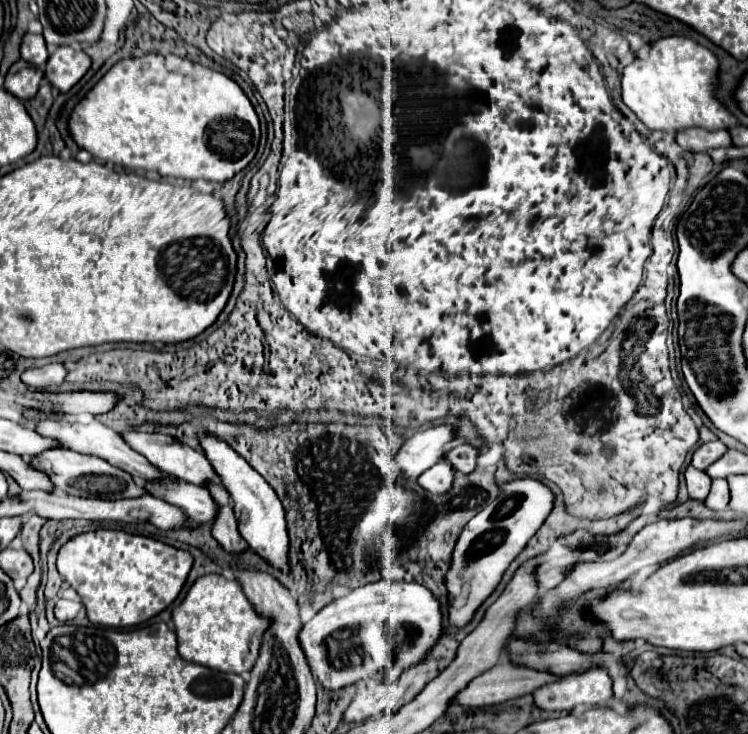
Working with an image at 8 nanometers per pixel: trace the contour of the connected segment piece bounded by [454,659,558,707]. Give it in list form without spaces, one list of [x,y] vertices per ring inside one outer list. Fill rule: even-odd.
[[[504,659],[504,661],[498,661],[498,665],[494,665],[494,669],[490,669],[490,671],[486,671],[482,677],[476,677],[474,681],[470,681],[470,685],[466,689],[462,689],[462,697],[458,697],[458,701],[454,701],[454,703],[472,705],[472,707],[494,705],[494,703],[502,703],[502,701],[508,701],[508,699],[514,699],[514,697],[520,697],[520,695],[526,695],[526,693],[534,693],[538,687],[542,687],[542,685],[546,685],[550,681],[556,681],[556,679],[558,677],[548,673],[548,671],[536,671],[536,669],[528,669],[528,667],[514,667]]]

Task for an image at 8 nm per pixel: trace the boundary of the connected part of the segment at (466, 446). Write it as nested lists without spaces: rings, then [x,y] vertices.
[[[460,443],[454,449],[450,449],[446,461],[450,461],[458,473],[472,473],[476,469],[478,449],[472,447],[470,443]]]

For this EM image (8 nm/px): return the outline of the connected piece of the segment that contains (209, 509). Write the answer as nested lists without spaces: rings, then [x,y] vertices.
[[[162,477],[154,481],[142,481],[142,487],[148,495],[164,499],[170,505],[176,505],[184,511],[184,515],[194,523],[208,523],[214,521],[216,505],[206,493],[204,487],[192,485],[178,477]]]

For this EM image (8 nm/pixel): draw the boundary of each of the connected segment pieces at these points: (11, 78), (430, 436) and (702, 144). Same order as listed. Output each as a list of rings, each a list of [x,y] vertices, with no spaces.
[[[20,59],[8,69],[4,77],[4,89],[14,97],[18,97],[20,101],[26,101],[38,91],[42,77],[44,77],[44,71],[34,69],[32,65],[26,65],[26,61]]]
[[[434,425],[418,431],[396,455],[400,471],[410,479],[420,477],[426,469],[444,459],[448,445],[456,439],[456,435],[458,433],[452,425]]]
[[[688,127],[688,129],[682,129],[676,133],[676,143],[686,151],[700,153],[700,151],[708,151],[712,147],[730,147],[732,139],[726,129],[708,131],[704,127]]]

